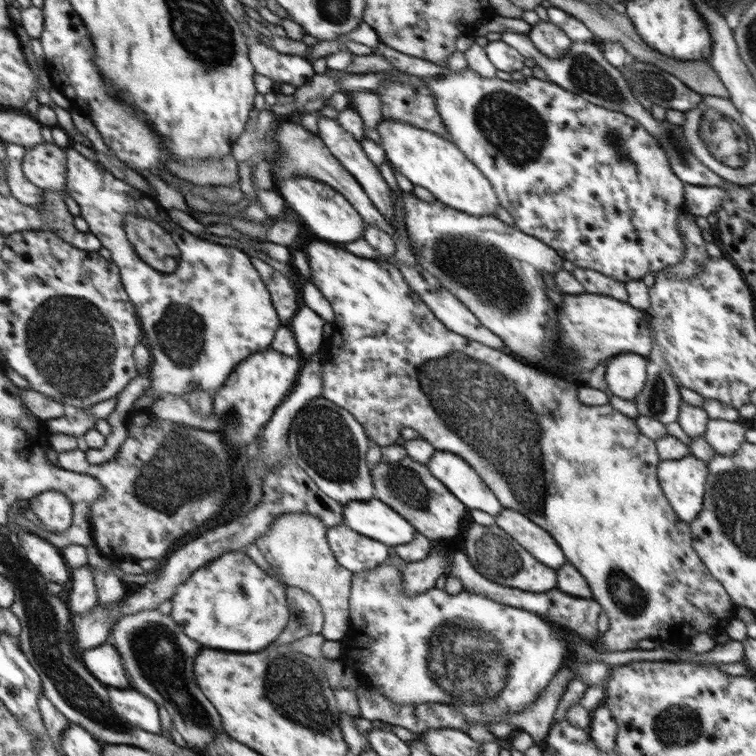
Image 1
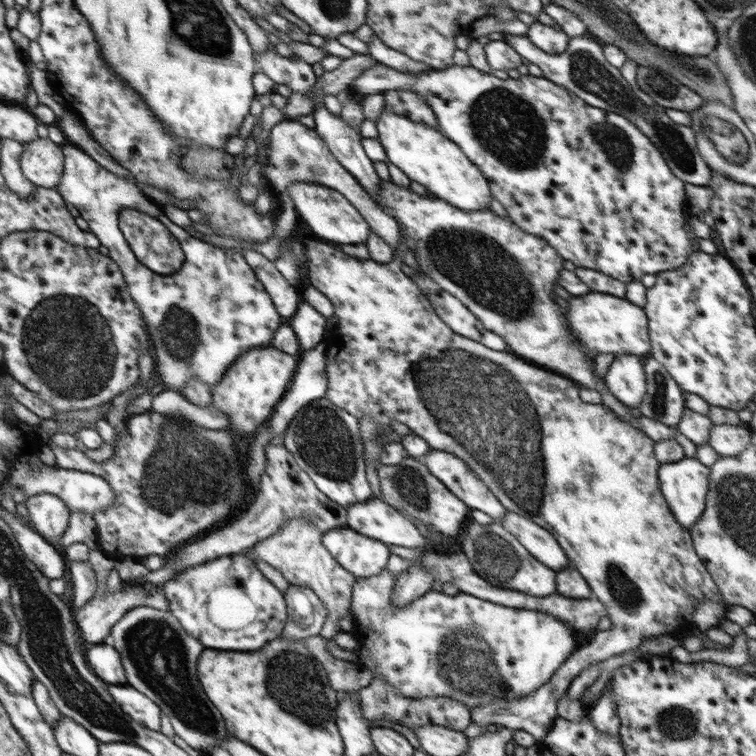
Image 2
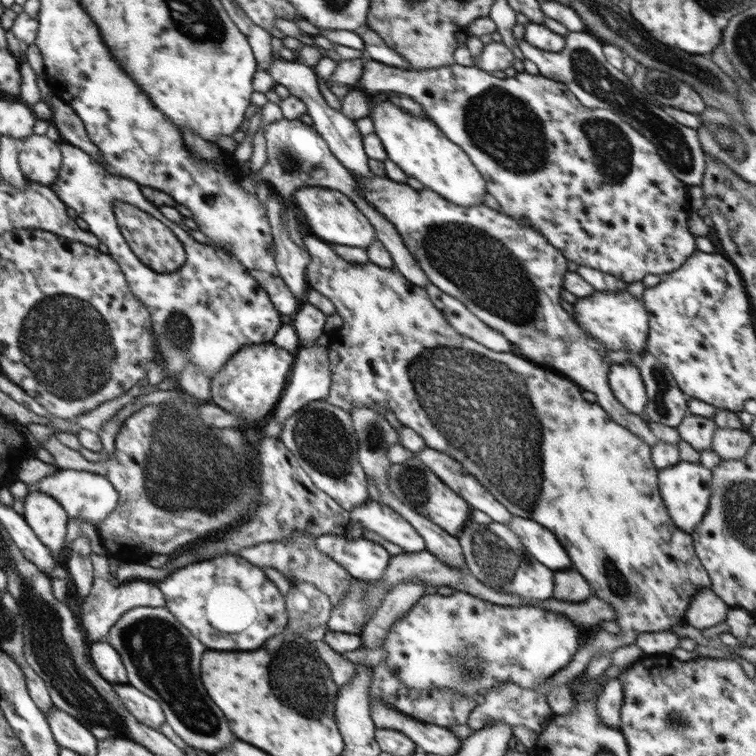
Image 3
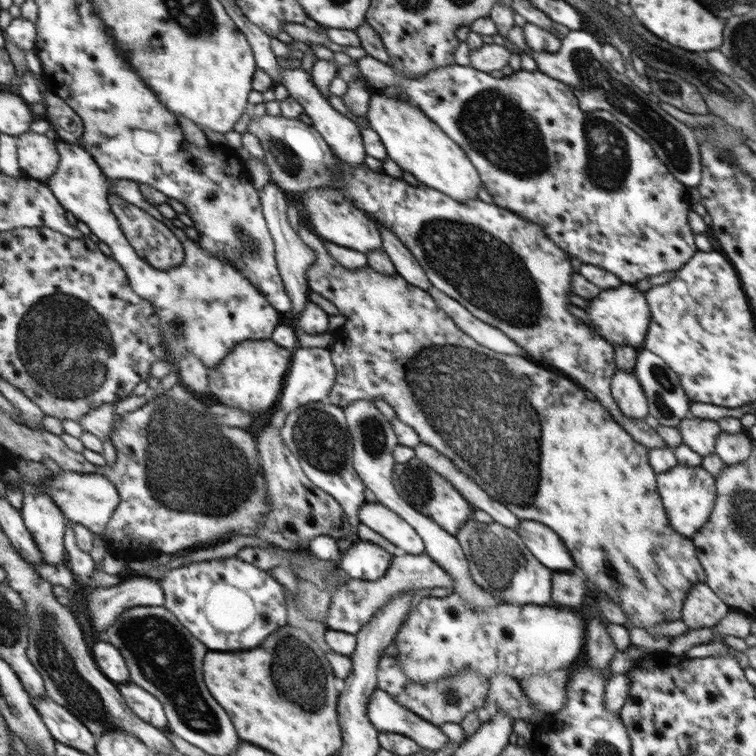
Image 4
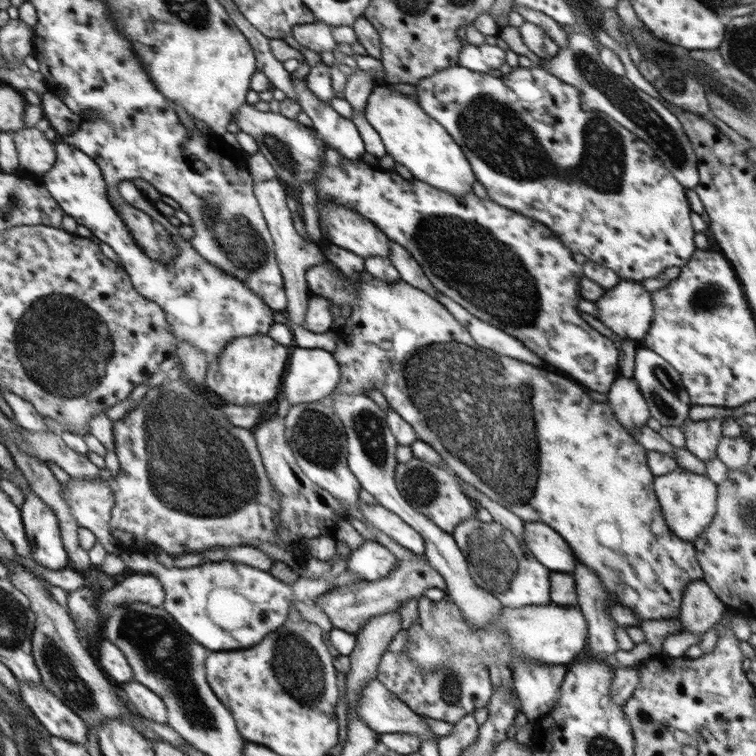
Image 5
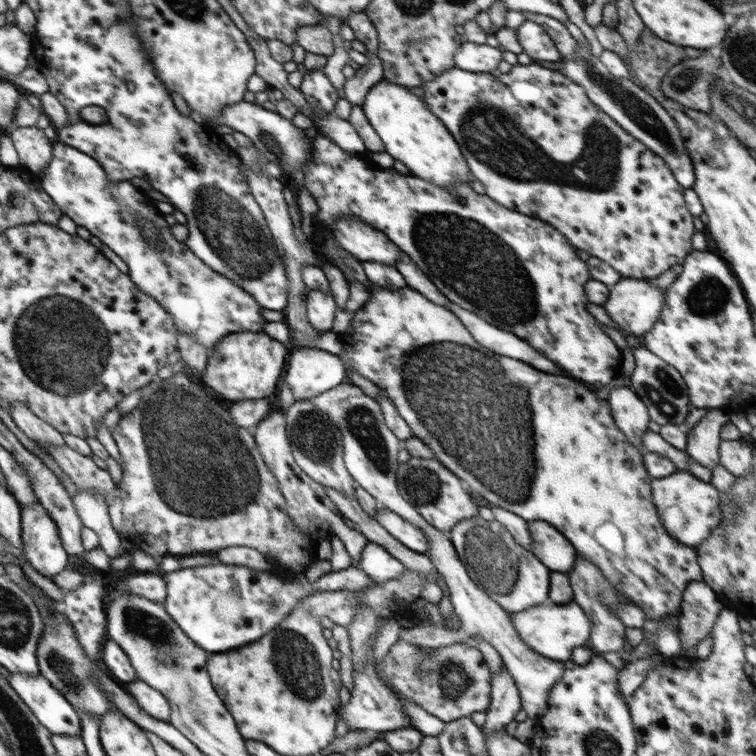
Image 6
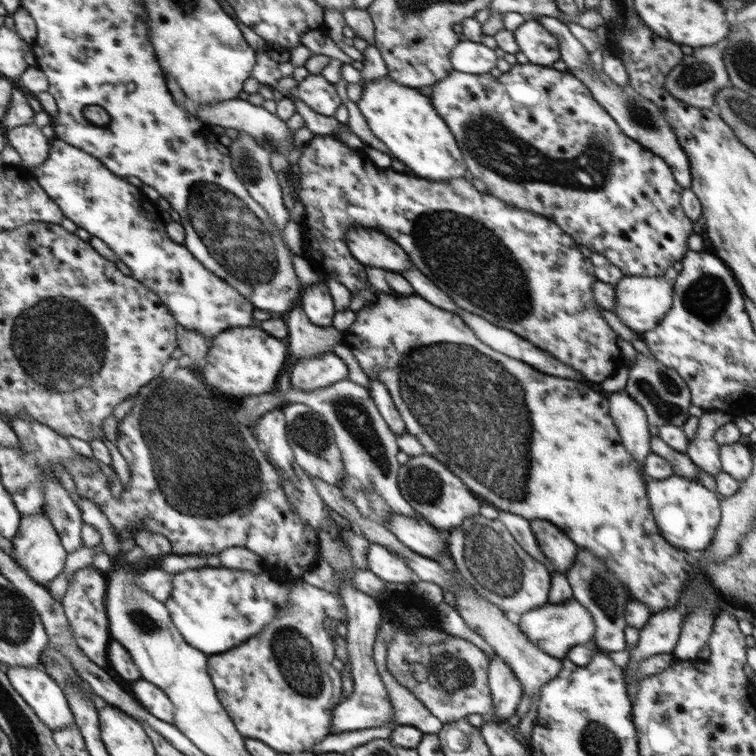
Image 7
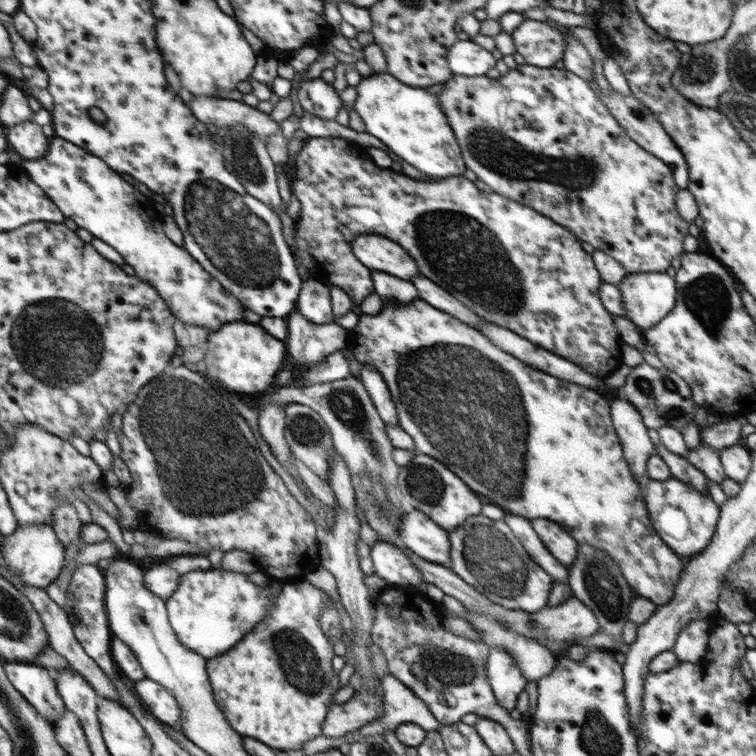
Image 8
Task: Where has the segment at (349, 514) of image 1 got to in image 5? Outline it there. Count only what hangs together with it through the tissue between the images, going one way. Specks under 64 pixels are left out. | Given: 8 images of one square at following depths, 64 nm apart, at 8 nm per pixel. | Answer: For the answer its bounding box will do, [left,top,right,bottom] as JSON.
[359,503,425,555]

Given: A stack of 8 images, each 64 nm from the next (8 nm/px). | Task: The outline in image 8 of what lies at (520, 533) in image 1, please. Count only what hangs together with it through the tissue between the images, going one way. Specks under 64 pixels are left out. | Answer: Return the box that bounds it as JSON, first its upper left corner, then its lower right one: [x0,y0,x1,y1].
[531,519,579,567]

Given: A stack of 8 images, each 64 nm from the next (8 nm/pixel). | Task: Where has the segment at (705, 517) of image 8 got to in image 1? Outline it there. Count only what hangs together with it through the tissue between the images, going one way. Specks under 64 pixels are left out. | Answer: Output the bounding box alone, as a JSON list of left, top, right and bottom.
[658,454,707,524]

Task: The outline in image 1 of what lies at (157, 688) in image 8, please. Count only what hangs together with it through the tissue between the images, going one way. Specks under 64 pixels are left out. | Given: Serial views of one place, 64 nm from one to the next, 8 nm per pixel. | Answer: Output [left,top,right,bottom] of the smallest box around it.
[107,688,161,734]

